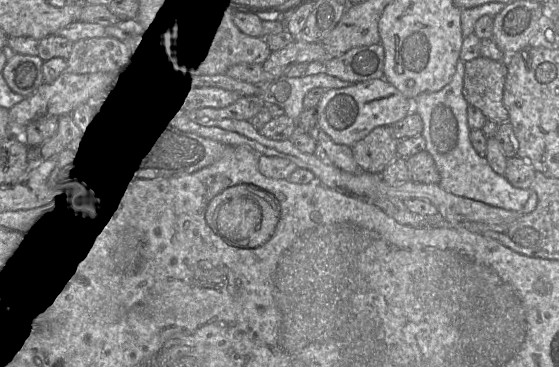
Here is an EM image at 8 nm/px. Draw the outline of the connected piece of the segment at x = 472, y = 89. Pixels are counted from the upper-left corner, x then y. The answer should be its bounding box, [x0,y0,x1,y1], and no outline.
[462,57,509,124]

